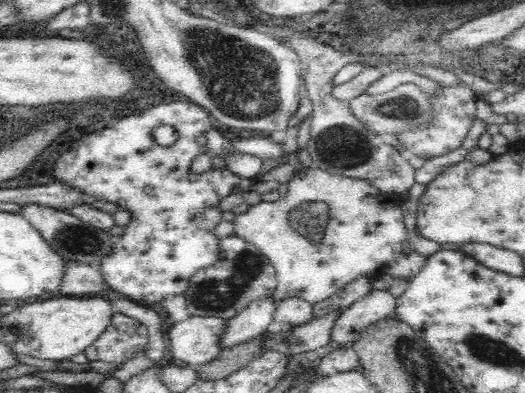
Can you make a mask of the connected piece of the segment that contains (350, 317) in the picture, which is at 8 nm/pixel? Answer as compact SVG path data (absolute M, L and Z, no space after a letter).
M372 289L339 313L329 331L331 344L336 346L355 342L361 331L393 311L396 311L396 297L389 293L389 289Z

